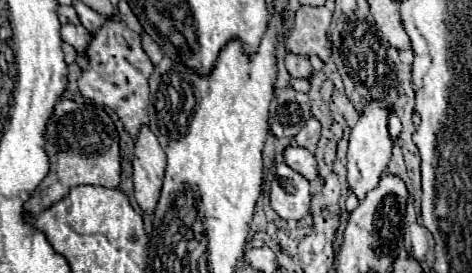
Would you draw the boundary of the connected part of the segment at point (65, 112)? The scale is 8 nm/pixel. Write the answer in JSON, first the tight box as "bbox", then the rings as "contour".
{"bbox":[24,99,120,219],"contour":[[[60,99],[44,131],[44,151],[50,159],[50,173],[38,185],[34,195],[24,203],[24,213],[28,219],[40,215],[44,209],[64,199],[72,187],[100,185],[106,189],[116,189],[120,183],[118,133],[110,115],[96,105]]]}

